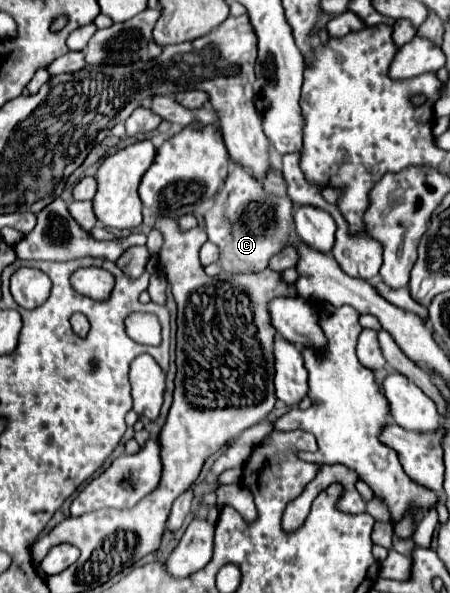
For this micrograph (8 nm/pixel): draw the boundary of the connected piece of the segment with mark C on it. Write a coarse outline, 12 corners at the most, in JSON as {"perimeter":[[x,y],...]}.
{"perimeter":[[233,165],[203,215],[221,269],[267,269],[291,233],[289,197]]}

